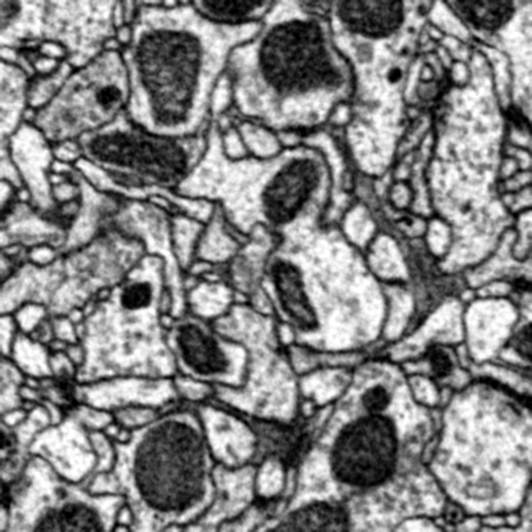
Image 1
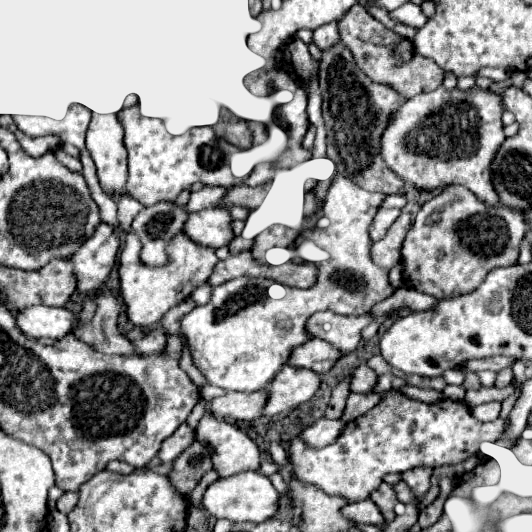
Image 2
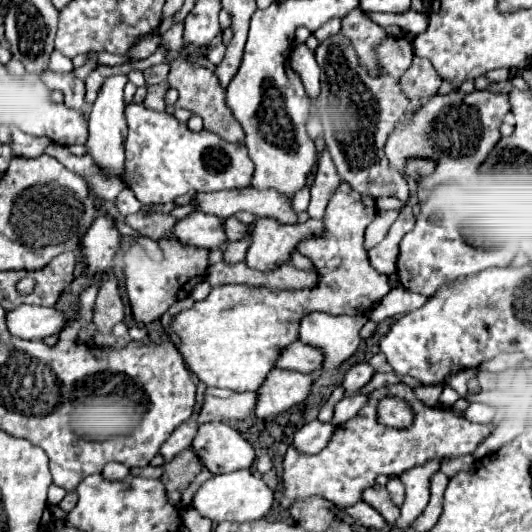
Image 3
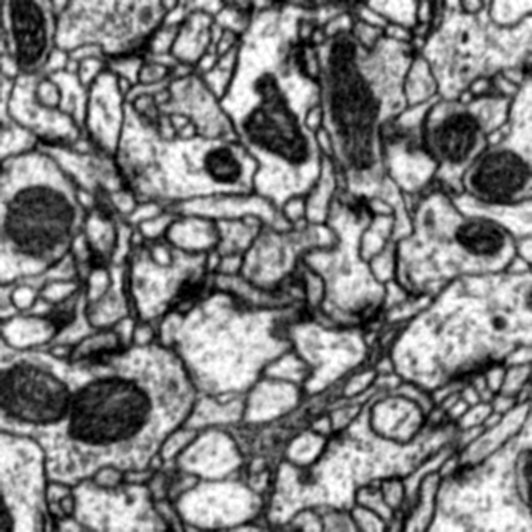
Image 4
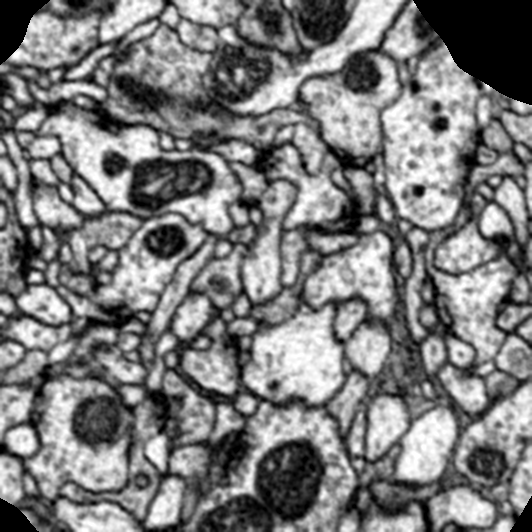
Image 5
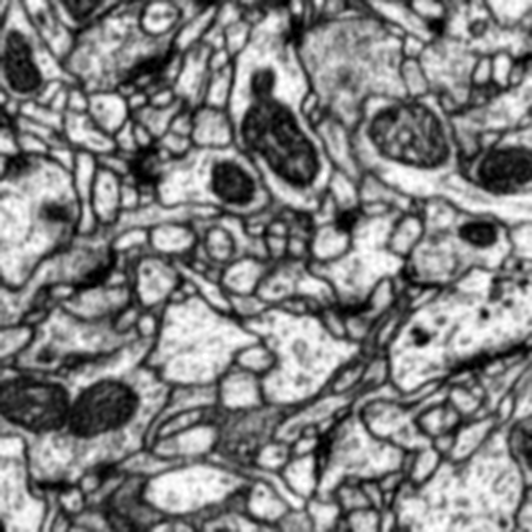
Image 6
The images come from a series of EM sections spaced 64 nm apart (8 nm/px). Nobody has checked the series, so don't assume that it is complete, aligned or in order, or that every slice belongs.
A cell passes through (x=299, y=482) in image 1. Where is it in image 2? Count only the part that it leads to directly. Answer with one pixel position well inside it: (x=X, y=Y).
(x=82, y=408)

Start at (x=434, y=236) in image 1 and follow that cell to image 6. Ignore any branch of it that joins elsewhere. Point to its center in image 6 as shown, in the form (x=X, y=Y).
(x=277, y=454)

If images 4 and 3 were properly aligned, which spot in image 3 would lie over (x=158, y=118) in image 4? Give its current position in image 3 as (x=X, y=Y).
(x=161, y=117)

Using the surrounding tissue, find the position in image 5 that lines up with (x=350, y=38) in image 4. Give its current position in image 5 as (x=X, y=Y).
(x=123, y=72)

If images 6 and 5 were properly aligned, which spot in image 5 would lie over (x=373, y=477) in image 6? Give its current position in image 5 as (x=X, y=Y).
(x=504, y=297)

